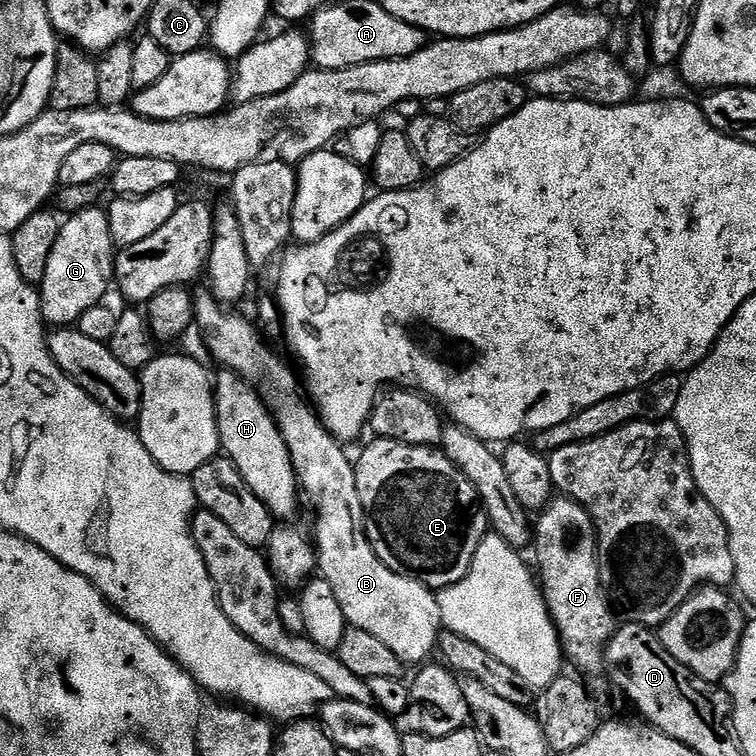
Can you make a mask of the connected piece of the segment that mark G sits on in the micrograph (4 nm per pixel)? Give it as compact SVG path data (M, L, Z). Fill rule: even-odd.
M93 206L71 213L60 225L54 248L47 259L45 278L38 285L40 315L45 325L75 325L84 312L100 306L108 288L110 292L113 272L114 245L107 211Z

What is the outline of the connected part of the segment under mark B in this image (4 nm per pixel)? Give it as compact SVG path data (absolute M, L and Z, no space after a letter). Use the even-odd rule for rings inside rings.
M203 290L204 292L196 292L194 296L194 303L196 305L196 315L194 317L195 327L198 329L200 327L200 336L204 339L204 344L208 347L208 352L217 360L221 365L221 369L227 370L235 374L235 376L240 376L241 379L245 380L248 385L251 385L255 389L257 395L260 396L261 403L264 404L264 407L272 413L274 422L278 426L278 430L282 434L282 442L286 442L286 450L290 454L290 462L294 466L296 471L296 483L300 485L303 493L312 499L312 504L316 507L316 536L314 532L314 543L316 546L316 555L318 557L318 572L323 580L330 582L330 587L334 590L334 598L338 598L338 606L342 606L342 614L346 614L349 625L351 627L357 628L358 630L366 630L366 634L374 634L374 638L379 638L380 641L386 642L386 646L390 646L390 650L394 650L396 657L404 661L405 665L420 666L429 659L428 656L437 651L436 640L441 634L442 625L440 622L440 601L438 599L437 593L433 589L427 588L422 582L412 579L410 576L400 576L394 570L390 570L385 566L384 563L378 558L378 554L374 554L374 550L370 546L368 541L368 535L364 532L364 511L362 510L362 498L358 498L358 482L356 481L356 466L353 460L353 457L350 455L347 456L344 453L345 445L341 441L335 440L332 437L330 432L326 430L324 423L321 422L320 417L316 415L316 409L311 403L306 402L305 393L301 390L301 387L298 385L298 376L295 371L291 372L270 349L267 348L264 343L266 343L265 337L261 335L259 331L254 327L252 329L252 324L244 316L235 316L235 311L229 310L225 305L221 304L219 300L213 298L211 291Z

